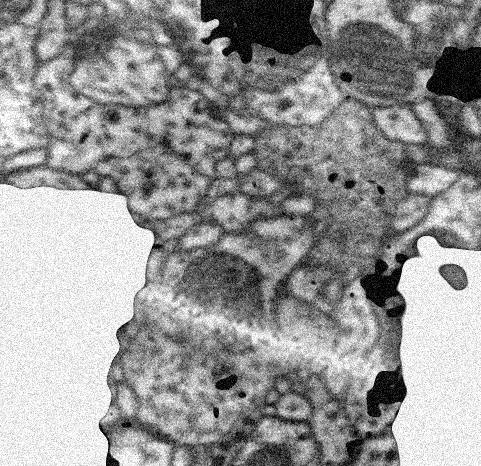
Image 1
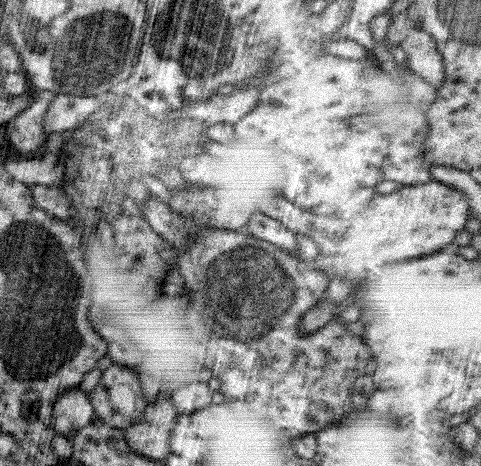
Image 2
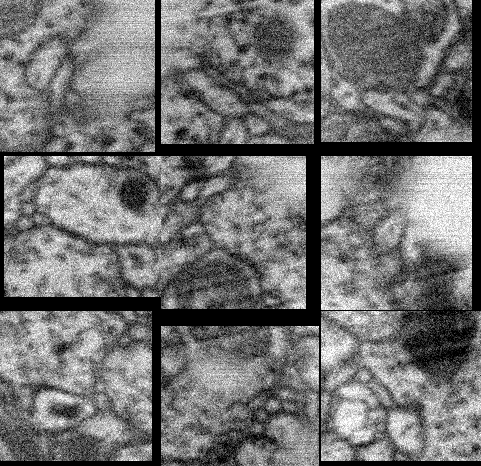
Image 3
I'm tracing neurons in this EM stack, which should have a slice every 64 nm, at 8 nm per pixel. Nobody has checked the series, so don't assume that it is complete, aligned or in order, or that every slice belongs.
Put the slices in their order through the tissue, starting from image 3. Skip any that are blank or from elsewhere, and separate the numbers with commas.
3, 2, 1

